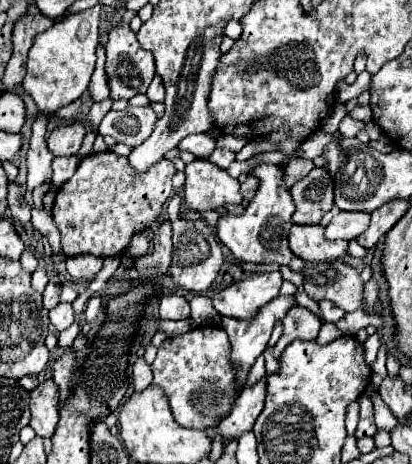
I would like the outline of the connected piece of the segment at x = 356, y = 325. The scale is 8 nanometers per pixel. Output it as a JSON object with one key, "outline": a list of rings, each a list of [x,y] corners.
{"outline":[[[357,309],[354,312],[346,313],[342,319],[336,322],[336,325],[343,335],[355,335],[358,330],[368,325],[381,329],[383,327],[383,320],[377,314],[369,315],[362,309]]]}

